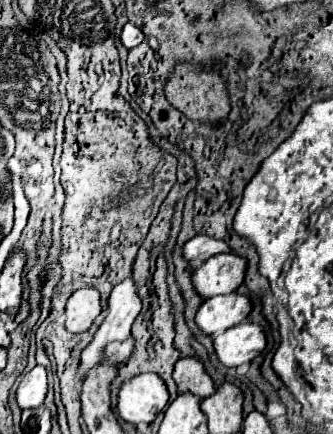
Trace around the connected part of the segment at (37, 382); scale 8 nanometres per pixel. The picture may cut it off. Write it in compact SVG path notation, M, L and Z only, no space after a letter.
M34 366L20 382L16 390L16 404L22 410L28 408L38 408L48 392L48 380L46 380L46 370L44 366Z

